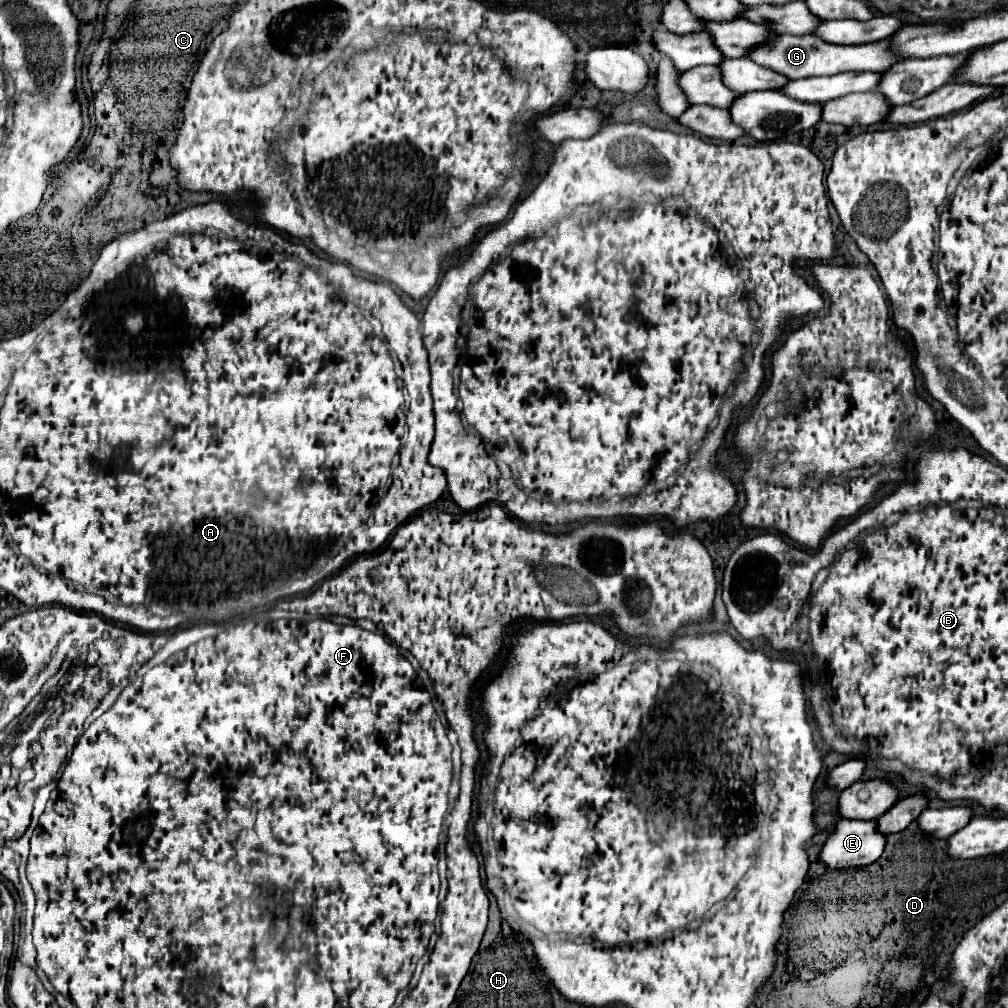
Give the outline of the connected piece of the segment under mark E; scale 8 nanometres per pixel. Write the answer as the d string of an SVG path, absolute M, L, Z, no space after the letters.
M840 818L818 854L820 862L828 868L852 868L876 862L884 850L886 838L876 834L874 828L874 820L860 822Z

